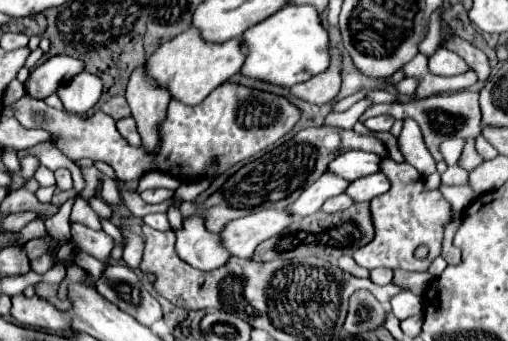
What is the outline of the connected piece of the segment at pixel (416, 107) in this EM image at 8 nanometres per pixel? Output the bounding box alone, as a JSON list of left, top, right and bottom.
[361,91,481,153]

